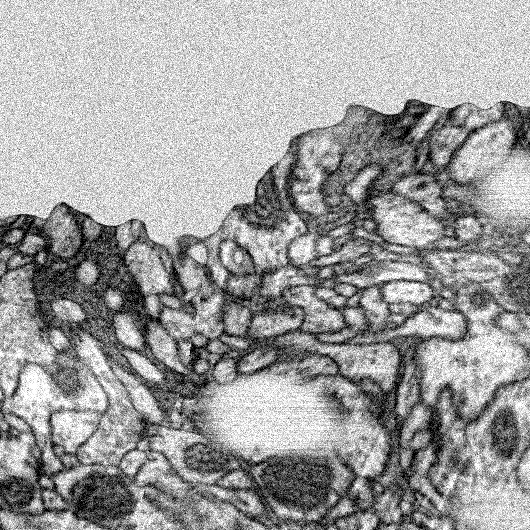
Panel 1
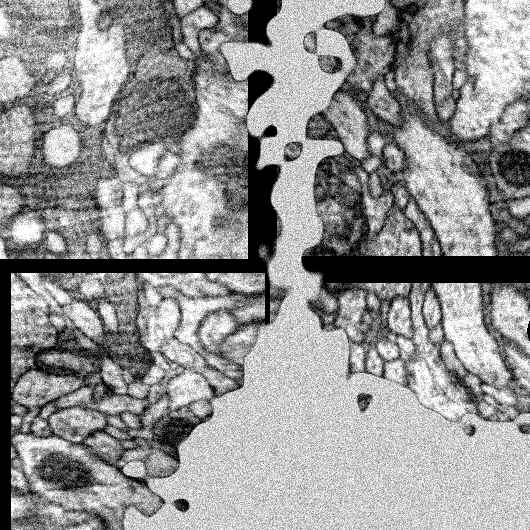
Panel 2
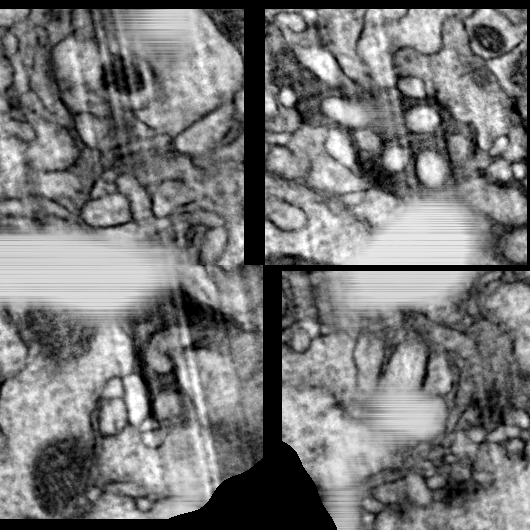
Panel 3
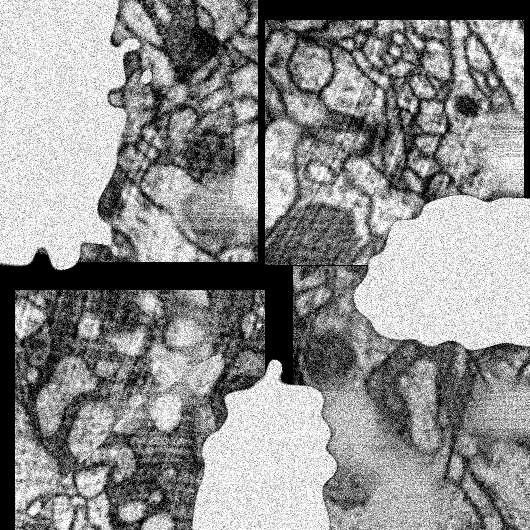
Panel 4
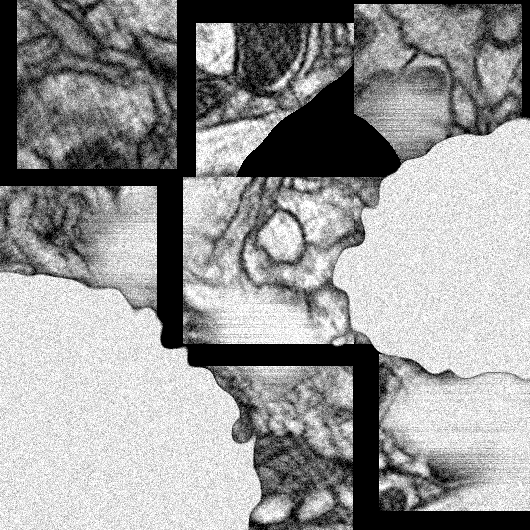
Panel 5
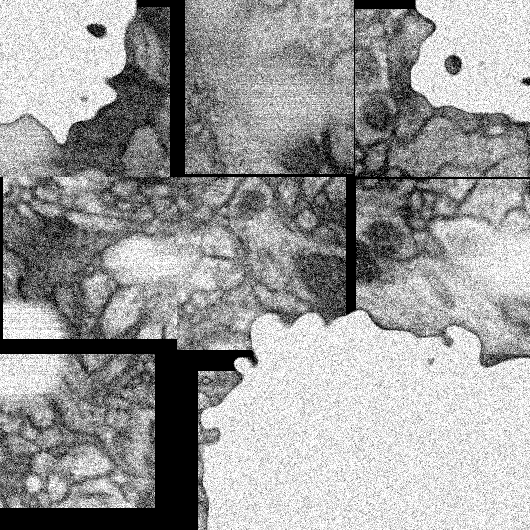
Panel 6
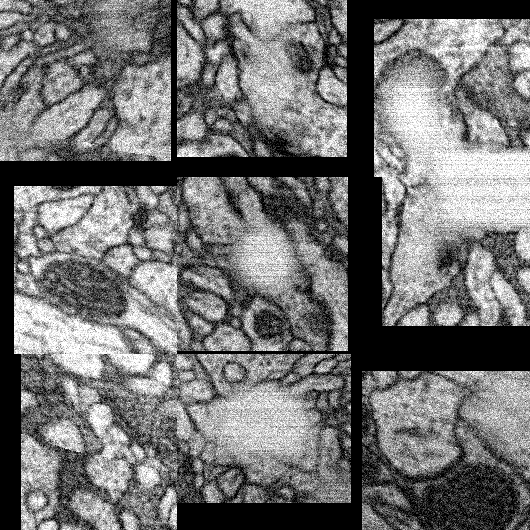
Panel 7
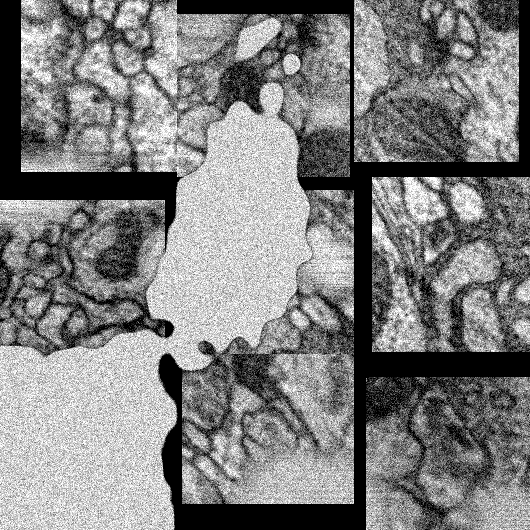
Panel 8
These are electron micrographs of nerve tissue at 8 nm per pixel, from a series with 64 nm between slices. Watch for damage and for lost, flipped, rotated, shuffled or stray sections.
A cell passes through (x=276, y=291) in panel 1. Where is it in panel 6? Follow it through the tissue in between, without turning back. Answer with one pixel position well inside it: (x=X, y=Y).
(x=216, y=243)

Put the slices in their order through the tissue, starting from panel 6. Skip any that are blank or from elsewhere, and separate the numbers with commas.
6, 3, 1, 7, 5, 4, 2, 8

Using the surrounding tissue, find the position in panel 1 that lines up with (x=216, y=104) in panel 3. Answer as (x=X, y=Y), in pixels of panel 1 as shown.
(x=256, y=371)

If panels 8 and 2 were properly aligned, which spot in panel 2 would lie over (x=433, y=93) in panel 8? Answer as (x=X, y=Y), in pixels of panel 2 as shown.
(x=173, y=68)

